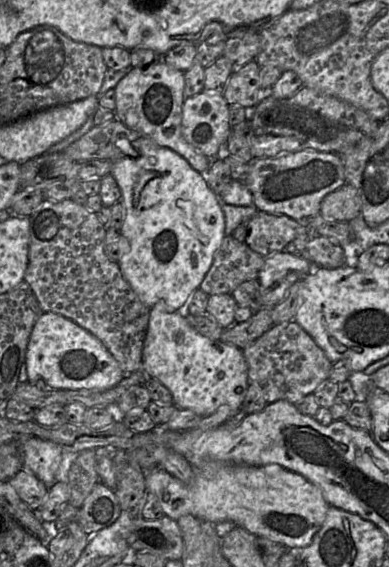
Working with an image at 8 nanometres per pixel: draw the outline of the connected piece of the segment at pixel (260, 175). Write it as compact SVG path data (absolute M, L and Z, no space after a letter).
M305 149L276 157L254 159L247 164L250 169L244 183L253 196L253 205L256 209L269 214L284 215L296 221L307 221L320 214L323 199L346 183L344 163L337 153Z

